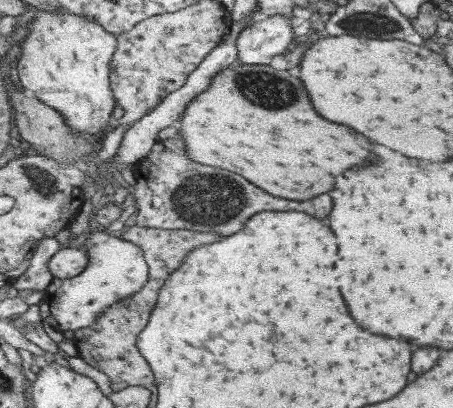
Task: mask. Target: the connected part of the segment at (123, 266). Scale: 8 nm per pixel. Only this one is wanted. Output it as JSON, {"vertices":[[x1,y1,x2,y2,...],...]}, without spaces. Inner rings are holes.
{"vertices":[[92,231,83,241,88,251,88,267,73,278,55,280,47,287,40,303,42,320,59,332,83,330,96,324,100,315,114,303,142,291,151,270,142,247,123,237,114,237,107,232]]}

